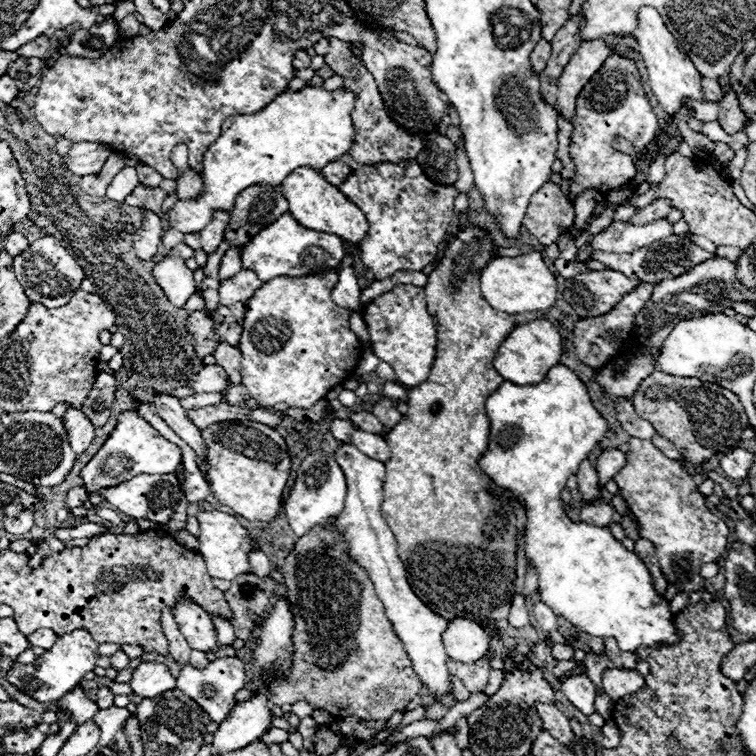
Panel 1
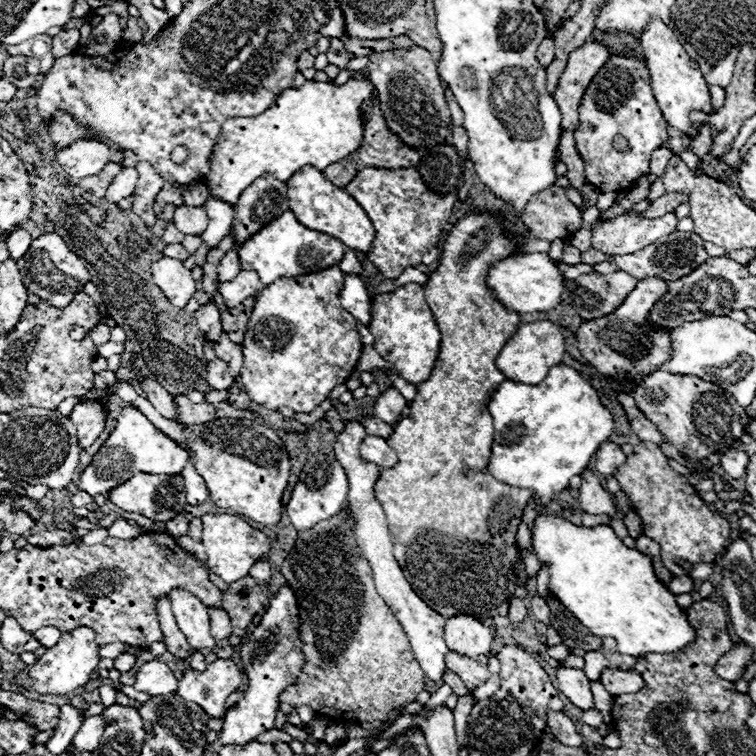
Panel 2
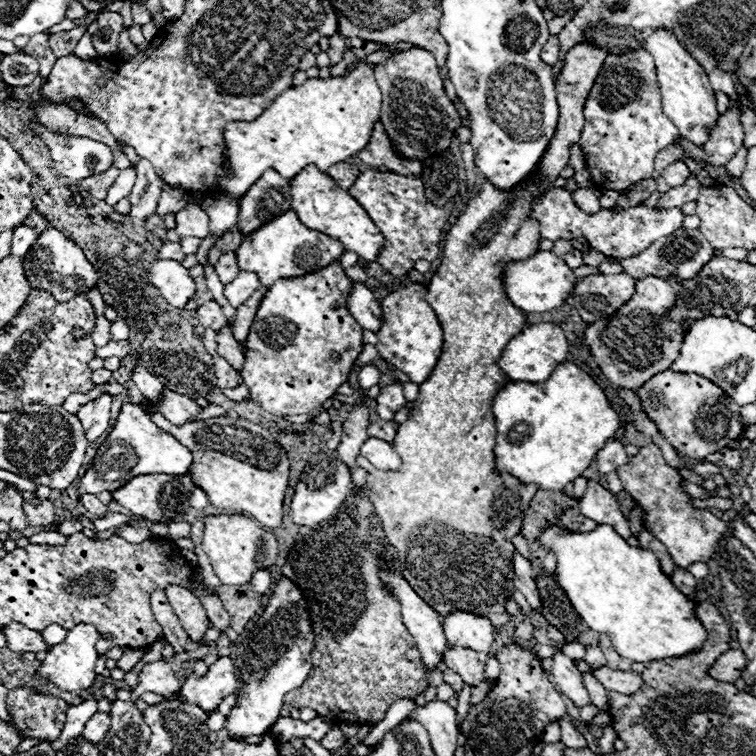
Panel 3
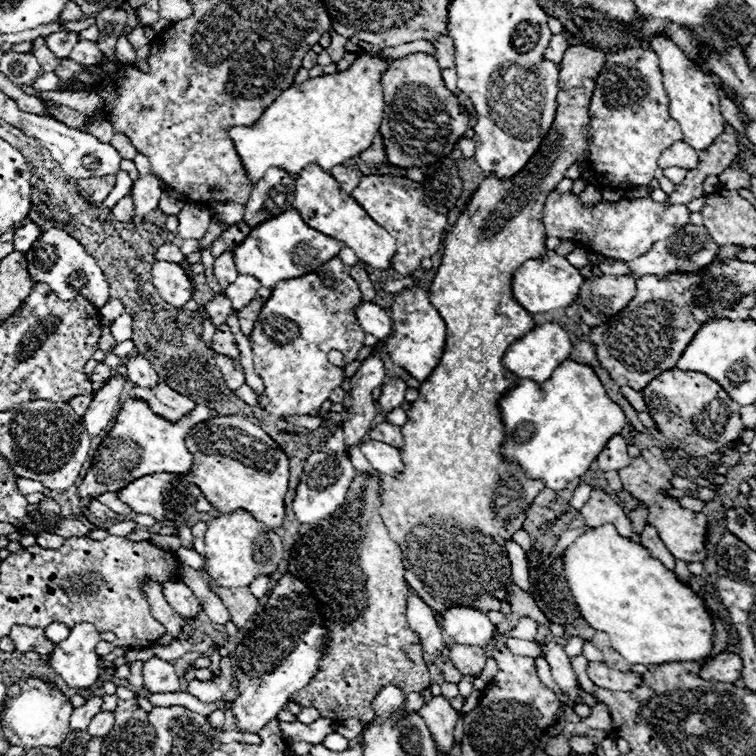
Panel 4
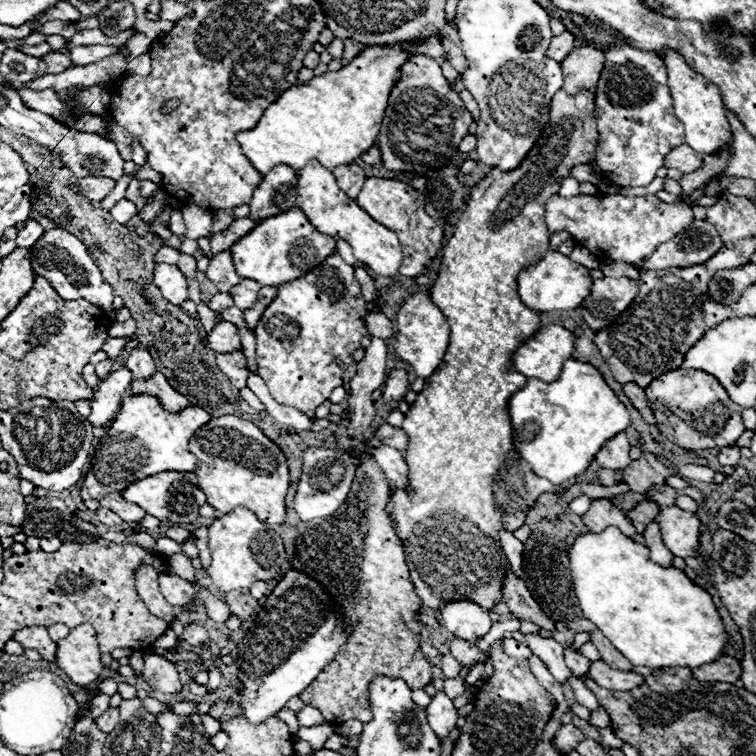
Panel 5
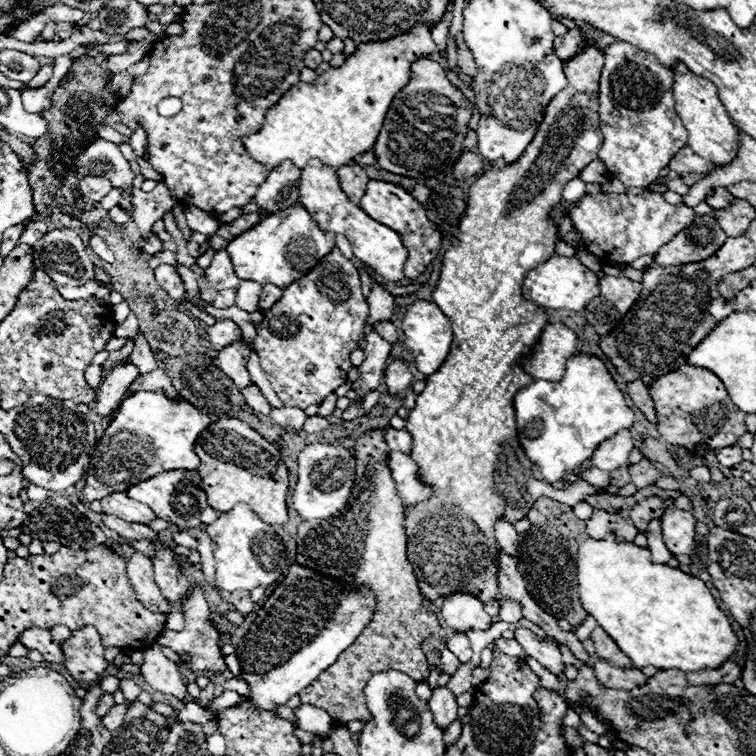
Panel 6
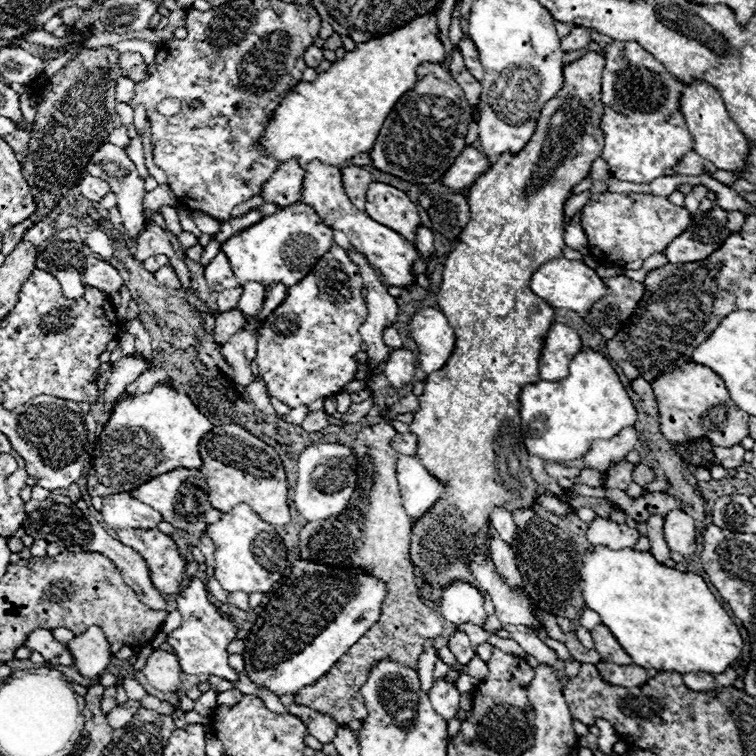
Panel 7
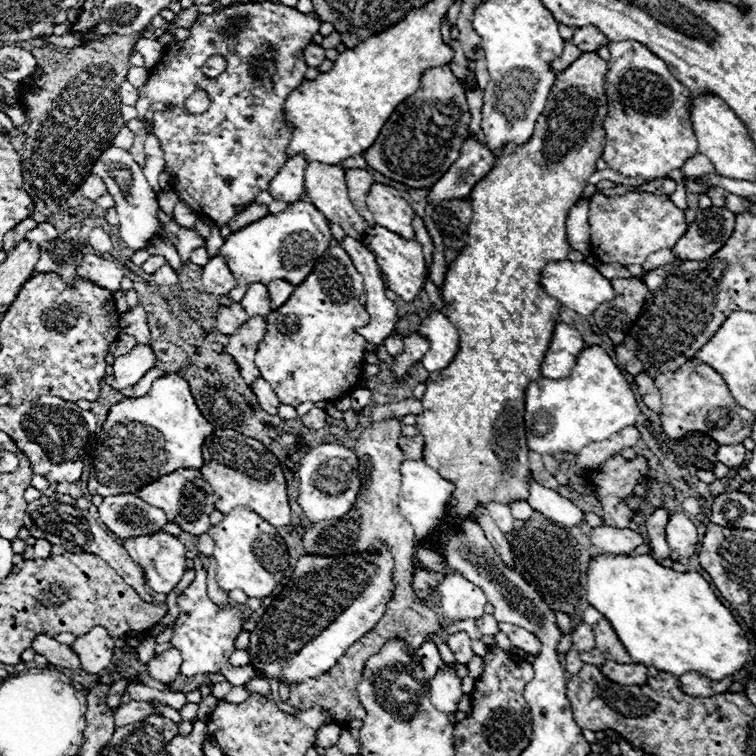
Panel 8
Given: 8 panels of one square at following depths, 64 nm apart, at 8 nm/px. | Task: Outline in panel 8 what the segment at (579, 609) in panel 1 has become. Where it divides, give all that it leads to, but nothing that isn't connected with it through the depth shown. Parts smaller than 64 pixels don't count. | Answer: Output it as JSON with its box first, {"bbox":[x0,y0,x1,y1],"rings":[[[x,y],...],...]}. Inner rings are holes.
{"bbox":[526,346,750,682],"rings":[[[588,346],[578,356],[578,362],[568,378],[562,380],[550,380],[540,378],[536,382],[530,382],[526,388],[526,434],[528,434],[528,446],[530,450],[538,454],[578,454],[586,444],[600,442],[610,438],[612,434],[620,432],[626,426],[634,426],[636,418],[640,414],[640,408],[636,404],[634,392],[620,372],[620,368],[614,364],[610,354],[602,346]],[[614,554],[596,556],[588,568],[586,600],[590,606],[600,610],[604,618],[608,618],[632,660],[642,662],[646,668],[654,666],[674,676],[698,672],[718,682],[726,676],[734,676],[750,658],[750,640],[732,612],[716,598],[710,584],[698,572],[676,572],[672,568],[664,568],[648,554],[636,558]]]}

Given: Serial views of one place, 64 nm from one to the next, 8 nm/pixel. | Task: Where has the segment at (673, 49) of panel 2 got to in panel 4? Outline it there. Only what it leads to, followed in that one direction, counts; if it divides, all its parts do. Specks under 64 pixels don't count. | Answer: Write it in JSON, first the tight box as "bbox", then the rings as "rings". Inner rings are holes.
{"bbox":[650,38,724,150],"rings":[[[654,38],[650,42],[650,50],[660,58],[660,68],[664,70],[664,88],[670,98],[670,116],[682,126],[684,142],[694,150],[706,150],[724,132],[724,118],[720,114],[722,90],[718,90],[714,80],[704,74],[694,62],[690,62],[686,54],[668,38]]]}

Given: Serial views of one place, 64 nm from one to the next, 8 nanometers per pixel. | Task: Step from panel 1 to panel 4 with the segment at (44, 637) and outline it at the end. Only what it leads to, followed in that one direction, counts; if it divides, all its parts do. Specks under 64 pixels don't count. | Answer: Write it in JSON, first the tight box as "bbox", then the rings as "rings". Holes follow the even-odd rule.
{"bbox":[44,624,70,644],"rings":[[[50,624],[48,628],[44,628],[44,632],[46,632],[46,636],[48,636],[50,642],[58,644],[58,642],[62,642],[68,636],[70,628],[68,626],[62,626],[62,624]]]}

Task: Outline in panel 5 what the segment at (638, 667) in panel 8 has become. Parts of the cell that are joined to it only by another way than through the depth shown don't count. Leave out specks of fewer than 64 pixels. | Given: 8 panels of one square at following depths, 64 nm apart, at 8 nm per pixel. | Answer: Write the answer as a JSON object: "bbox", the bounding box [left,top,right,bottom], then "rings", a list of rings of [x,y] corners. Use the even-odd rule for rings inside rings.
{"bbox":[588,660,644,690],"rings":[[[596,660],[590,662],[588,674],[594,678],[594,682],[602,688],[610,688],[610,690],[632,690],[636,686],[644,684],[644,676],[636,674],[636,672],[624,672],[624,670],[614,670],[610,666],[606,666],[606,662]]]}

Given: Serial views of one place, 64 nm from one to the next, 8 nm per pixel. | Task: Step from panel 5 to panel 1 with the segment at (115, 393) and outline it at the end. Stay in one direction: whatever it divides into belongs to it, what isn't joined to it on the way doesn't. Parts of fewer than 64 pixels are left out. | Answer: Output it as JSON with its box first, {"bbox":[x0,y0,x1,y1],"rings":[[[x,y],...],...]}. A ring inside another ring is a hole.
{"bbox":[62,408,96,454],"rings":[[[68,408],[68,412],[62,418],[68,428],[70,446],[76,454],[82,454],[96,436],[96,426],[90,422],[90,418],[82,412],[82,408]]]}

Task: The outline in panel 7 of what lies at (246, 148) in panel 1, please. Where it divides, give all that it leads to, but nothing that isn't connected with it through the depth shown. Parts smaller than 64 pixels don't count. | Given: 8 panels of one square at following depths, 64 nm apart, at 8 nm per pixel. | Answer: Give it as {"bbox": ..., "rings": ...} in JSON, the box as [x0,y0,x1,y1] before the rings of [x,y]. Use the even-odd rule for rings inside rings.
{"bbox":[190,12,446,236],"rings":[[[426,12],[384,38],[356,44],[356,48],[346,52],[342,60],[336,60],[326,74],[318,74],[314,82],[300,82],[286,94],[274,112],[262,146],[280,162],[296,158],[300,166],[312,160],[342,166],[342,162],[356,154],[368,152],[392,106],[402,94],[416,86],[416,68],[424,62],[444,62],[446,52],[436,32],[436,12]],[[190,210],[190,214],[192,214],[196,226],[200,228],[200,232],[204,232],[204,234],[212,234],[212,236],[214,236],[220,229],[220,222],[214,220],[214,218],[208,216],[208,214],[198,210]]]}

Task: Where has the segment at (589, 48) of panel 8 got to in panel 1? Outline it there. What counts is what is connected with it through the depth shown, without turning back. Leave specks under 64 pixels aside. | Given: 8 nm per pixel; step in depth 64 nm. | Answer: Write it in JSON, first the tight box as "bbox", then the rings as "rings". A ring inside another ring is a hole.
{"bbox":[530,40,552,70],"rings":[[[546,40],[538,42],[538,46],[532,50],[532,56],[530,56],[534,70],[542,70],[542,68],[546,66],[550,54],[552,54],[552,46],[550,46],[550,42],[546,42]]]}

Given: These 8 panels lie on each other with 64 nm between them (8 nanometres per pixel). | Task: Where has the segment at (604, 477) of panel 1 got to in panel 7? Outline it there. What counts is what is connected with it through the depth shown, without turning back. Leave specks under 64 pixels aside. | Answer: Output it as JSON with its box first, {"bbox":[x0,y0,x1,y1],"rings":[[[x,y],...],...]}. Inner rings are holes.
{"bbox":[582,426,638,472],"rings":[[[628,426],[626,430],[620,430],[614,438],[606,440],[606,442],[594,442],[590,446],[590,450],[586,452],[586,456],[582,456],[582,462],[586,468],[604,472],[604,470],[608,470],[610,464],[624,460],[636,442],[638,442],[638,434],[632,426]]]}

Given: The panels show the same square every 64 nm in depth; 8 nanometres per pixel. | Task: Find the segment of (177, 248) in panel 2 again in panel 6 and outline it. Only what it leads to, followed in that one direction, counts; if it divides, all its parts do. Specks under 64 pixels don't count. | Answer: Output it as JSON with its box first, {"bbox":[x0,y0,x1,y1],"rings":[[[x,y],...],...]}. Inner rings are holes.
{"bbox":[148,250,176,270],"rings":[[[164,250],[164,252],[158,252],[158,254],[154,254],[150,260],[148,260],[148,266],[154,270],[156,266],[160,266],[160,264],[176,264],[176,256],[170,252],[170,250]]]}

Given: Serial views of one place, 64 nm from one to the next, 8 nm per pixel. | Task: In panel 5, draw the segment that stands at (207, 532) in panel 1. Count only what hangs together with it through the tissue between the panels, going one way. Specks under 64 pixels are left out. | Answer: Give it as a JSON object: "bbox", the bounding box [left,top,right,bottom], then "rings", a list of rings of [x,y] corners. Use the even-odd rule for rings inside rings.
{"bbox":[208,506,286,592],"rings":[[[236,506],[208,526],[208,546],[212,554],[208,576],[222,592],[250,588],[258,580],[270,582],[280,576],[280,566],[286,560],[282,538],[244,506]]]}

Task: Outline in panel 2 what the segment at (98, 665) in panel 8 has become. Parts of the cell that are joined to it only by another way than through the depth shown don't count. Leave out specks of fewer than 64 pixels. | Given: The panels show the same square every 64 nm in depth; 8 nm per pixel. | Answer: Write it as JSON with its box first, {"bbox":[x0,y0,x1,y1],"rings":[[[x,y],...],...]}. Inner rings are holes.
{"bbox":[16,626,100,694],"rings":[[[80,626],[72,632],[62,634],[56,646],[48,648],[46,654],[36,660],[36,664],[20,672],[20,676],[16,678],[18,684],[28,690],[36,690],[40,694],[70,694],[72,690],[84,686],[100,662],[98,644],[94,642],[94,636],[96,636],[94,630],[88,626]]]}

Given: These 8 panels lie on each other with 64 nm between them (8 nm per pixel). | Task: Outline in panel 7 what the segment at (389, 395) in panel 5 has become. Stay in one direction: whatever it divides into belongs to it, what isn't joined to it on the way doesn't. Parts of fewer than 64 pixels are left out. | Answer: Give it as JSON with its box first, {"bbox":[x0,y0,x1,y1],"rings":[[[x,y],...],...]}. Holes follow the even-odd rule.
{"bbox":[384,350,416,388],"rings":[[[396,350],[390,354],[390,360],[386,362],[384,376],[390,380],[392,388],[402,388],[408,382],[412,382],[416,370],[416,354],[410,350]]]}

